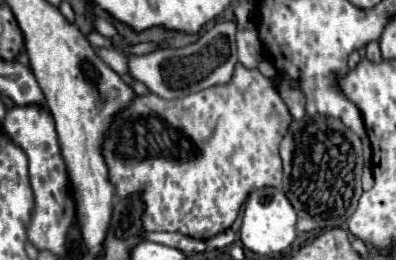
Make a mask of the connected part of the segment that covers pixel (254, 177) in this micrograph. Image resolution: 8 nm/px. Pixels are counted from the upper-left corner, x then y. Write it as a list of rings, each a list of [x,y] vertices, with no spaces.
[[[236,65],[232,83],[210,87],[180,99],[160,99],[146,93],[118,111],[104,137],[102,157],[108,167],[108,179],[120,199],[136,195],[144,203],[142,229],[144,231],[170,231],[208,241],[218,233],[232,227],[240,205],[250,191],[260,187],[282,185],[282,163],[278,145],[290,127],[292,115],[278,95],[270,79],[258,69]]]

